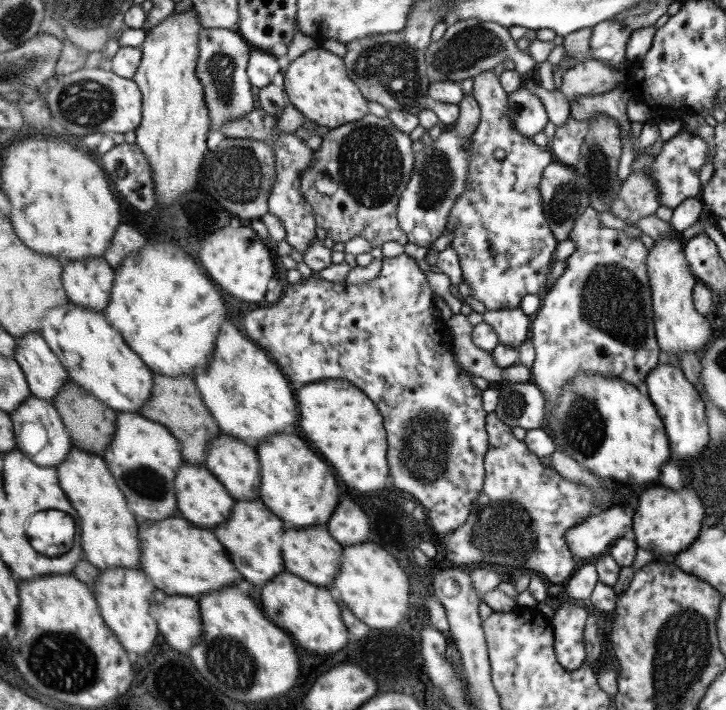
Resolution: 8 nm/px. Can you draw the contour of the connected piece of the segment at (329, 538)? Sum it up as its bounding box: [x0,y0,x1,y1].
[283,526,343,586]

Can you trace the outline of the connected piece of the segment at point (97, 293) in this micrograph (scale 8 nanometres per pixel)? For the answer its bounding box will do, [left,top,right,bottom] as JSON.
[63,257,116,312]

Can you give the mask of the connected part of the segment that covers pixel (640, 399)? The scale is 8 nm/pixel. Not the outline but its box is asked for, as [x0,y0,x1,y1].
[544,373,669,484]

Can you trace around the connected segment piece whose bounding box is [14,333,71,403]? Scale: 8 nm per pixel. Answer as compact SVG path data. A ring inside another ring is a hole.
M30 333L17 340L14 358L25 371L32 394L54 403L63 386L71 380L70 371L41 333Z

